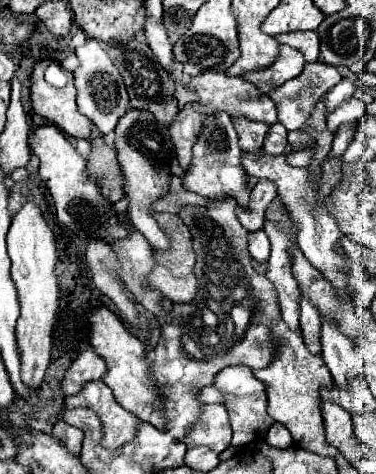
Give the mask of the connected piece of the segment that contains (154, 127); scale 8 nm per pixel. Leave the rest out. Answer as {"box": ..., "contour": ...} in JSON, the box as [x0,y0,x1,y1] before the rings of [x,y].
{"box":[115,109,175,251],"contour":[[[129,109],[115,127],[115,149],[117,161],[123,171],[123,191],[125,197],[129,199],[127,213],[131,217],[131,223],[135,225],[137,231],[145,235],[145,239],[151,243],[153,249],[159,251],[169,249],[169,239],[159,229],[151,209],[153,201],[163,197],[169,189],[171,161],[175,159],[175,149],[171,145],[171,137],[167,137],[167,129],[147,109]]]}

